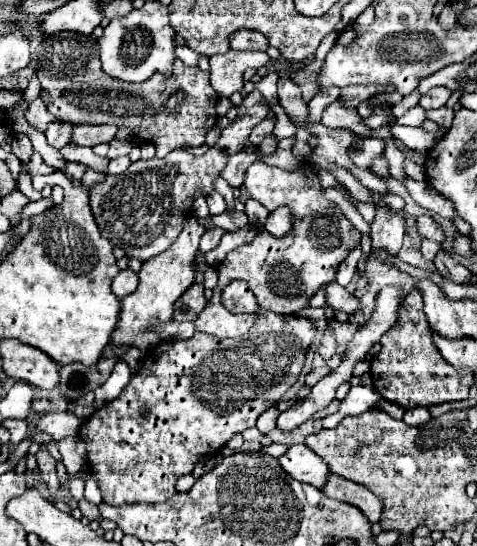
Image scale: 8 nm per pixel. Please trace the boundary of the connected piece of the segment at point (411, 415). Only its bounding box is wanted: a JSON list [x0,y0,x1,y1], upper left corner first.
[403,408,431,426]

